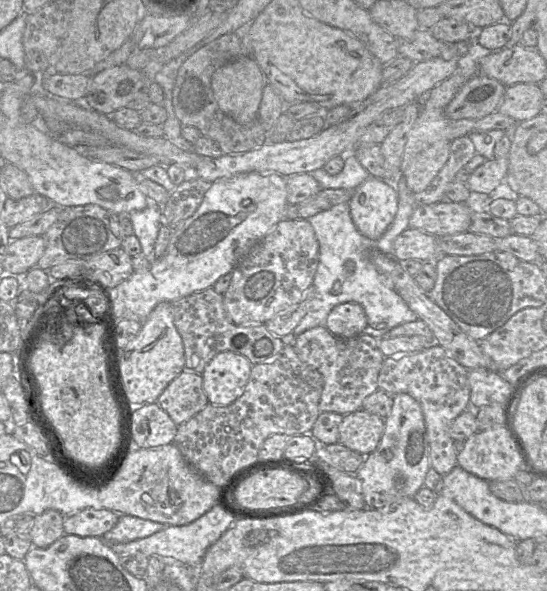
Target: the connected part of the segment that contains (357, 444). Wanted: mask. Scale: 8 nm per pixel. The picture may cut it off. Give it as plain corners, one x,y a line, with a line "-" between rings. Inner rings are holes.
364,409
343,416
339,425
339,442
349,449
369,455
381,440
385,419

